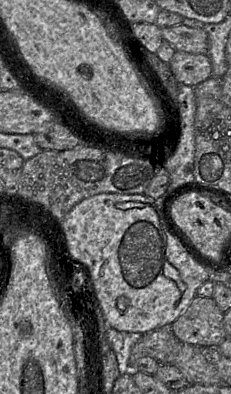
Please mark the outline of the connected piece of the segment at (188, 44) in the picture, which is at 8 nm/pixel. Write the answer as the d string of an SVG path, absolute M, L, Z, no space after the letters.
M184 24L161 28L163 39L173 46L175 51L189 54L208 53L208 34L204 28L191 28Z

